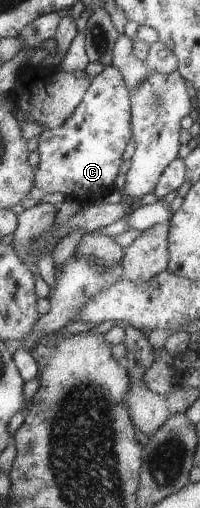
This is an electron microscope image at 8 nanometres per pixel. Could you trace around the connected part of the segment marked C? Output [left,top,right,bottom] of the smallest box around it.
[22,65,132,209]

